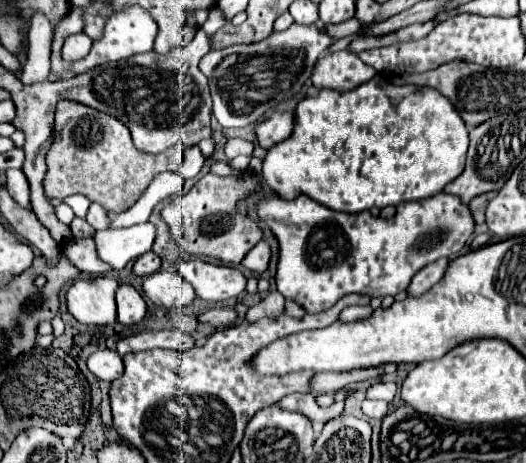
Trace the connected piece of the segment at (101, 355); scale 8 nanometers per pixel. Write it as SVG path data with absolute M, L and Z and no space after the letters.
M99 350L91 354L87 366L99 380L113 382L123 374L123 360L115 350Z

